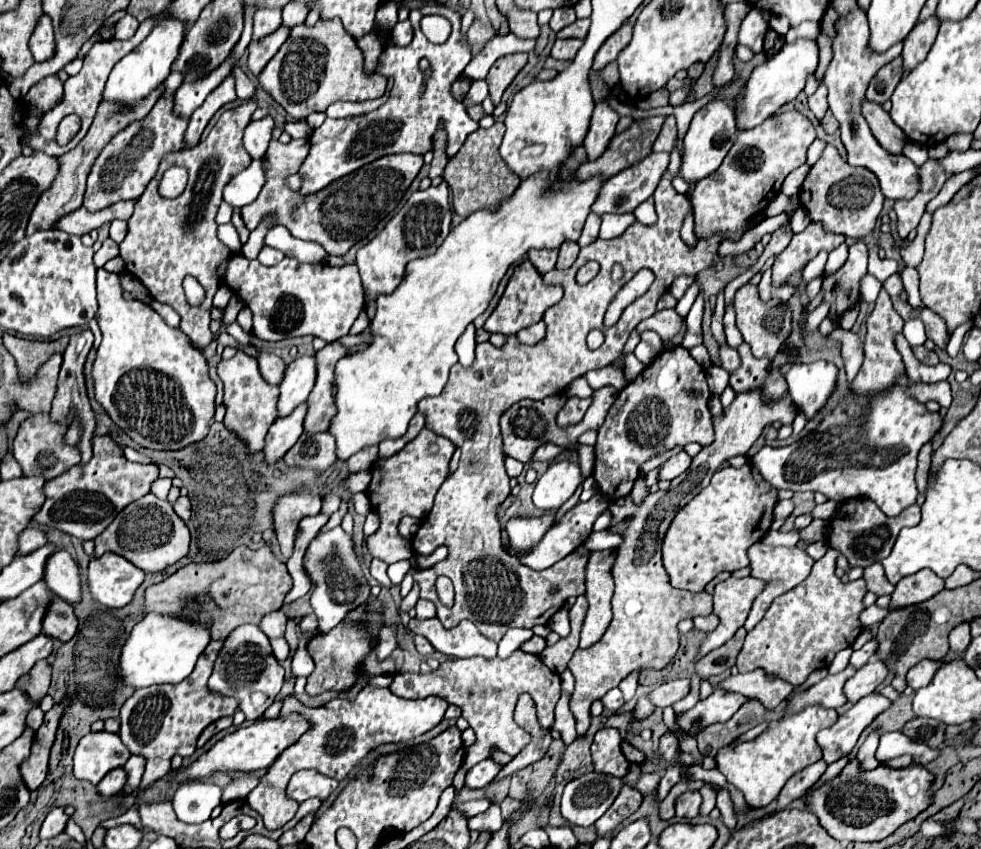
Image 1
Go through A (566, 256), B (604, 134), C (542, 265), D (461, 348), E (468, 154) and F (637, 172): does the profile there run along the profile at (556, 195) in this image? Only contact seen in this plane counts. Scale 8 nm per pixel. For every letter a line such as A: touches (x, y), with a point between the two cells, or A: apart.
A: touches (567, 240)
B: touches (585, 151)
C: touches (540, 249)
D: touches (457, 340)
E: touches (493, 208)
F: touches (597, 196)

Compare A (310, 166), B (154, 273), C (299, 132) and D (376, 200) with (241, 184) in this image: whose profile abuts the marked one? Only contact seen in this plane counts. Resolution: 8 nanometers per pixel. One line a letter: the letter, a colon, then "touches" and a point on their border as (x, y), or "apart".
A: apart
B: touches (232, 177)
C: apart
D: touches (262, 187)

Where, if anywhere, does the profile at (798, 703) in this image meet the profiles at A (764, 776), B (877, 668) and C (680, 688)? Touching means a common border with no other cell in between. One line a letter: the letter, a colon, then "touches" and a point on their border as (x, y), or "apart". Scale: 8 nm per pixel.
A: touches (808, 705)
B: touches (844, 685)
C: apart

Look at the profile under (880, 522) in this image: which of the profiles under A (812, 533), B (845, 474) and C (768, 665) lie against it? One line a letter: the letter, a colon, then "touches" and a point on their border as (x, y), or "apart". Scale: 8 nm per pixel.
A: touches (827, 530)
B: touches (878, 505)
C: touches (834, 548)

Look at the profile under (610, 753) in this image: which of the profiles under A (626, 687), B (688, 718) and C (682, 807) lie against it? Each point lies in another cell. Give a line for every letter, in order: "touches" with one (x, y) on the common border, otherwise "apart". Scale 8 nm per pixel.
A: apart
B: apart
C: apart

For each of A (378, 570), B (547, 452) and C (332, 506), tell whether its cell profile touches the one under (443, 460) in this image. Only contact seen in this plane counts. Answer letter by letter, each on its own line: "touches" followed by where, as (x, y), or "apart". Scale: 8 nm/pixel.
A: touches (381, 560)
B: apart
C: apart

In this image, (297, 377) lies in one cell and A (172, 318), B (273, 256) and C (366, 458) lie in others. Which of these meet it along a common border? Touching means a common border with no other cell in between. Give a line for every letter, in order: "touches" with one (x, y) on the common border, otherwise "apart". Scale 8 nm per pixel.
A: apart
B: apart
C: apart

